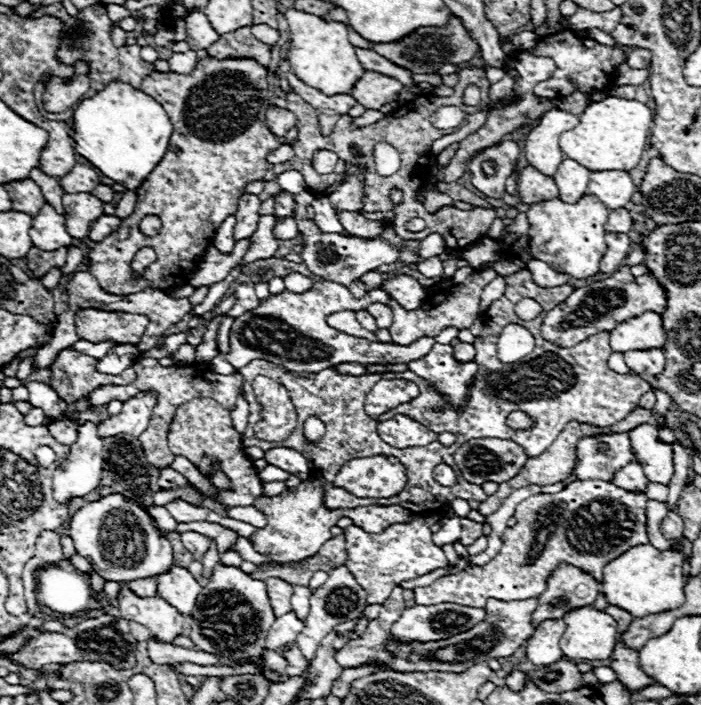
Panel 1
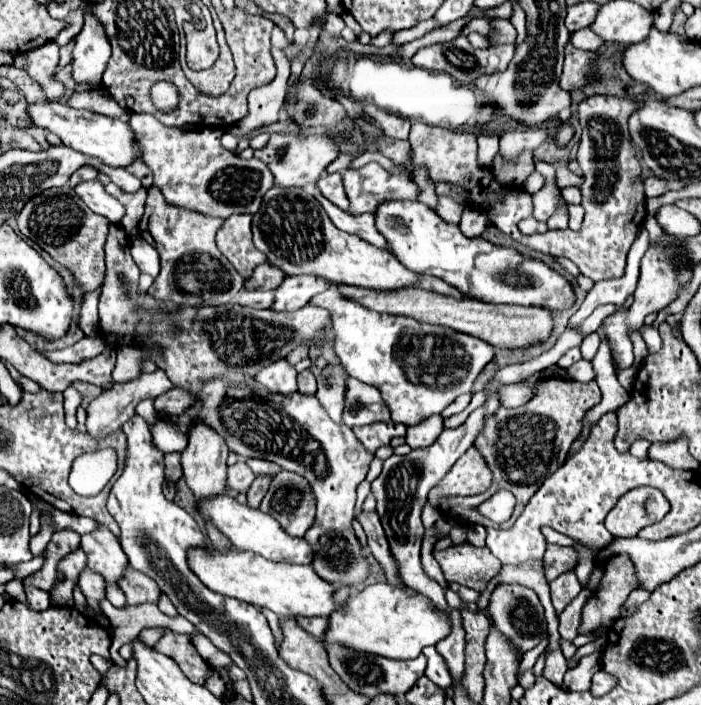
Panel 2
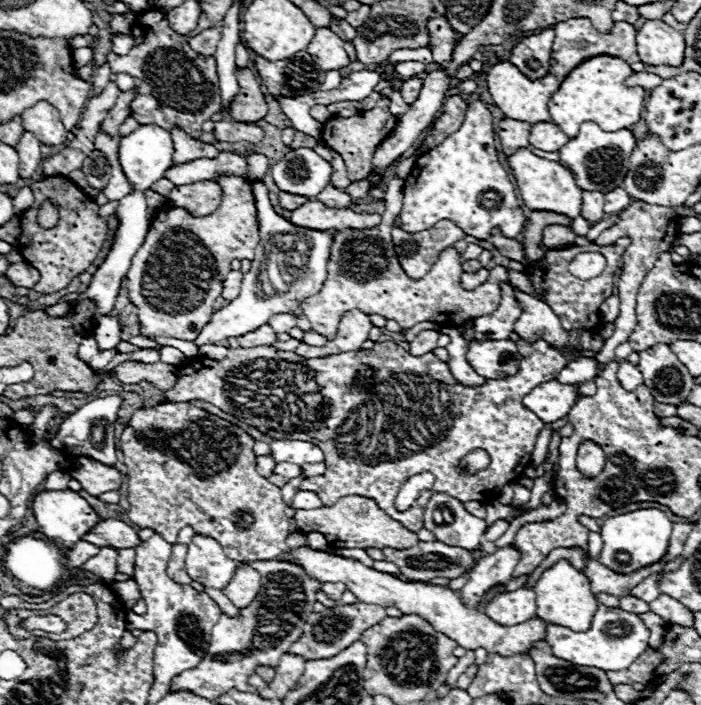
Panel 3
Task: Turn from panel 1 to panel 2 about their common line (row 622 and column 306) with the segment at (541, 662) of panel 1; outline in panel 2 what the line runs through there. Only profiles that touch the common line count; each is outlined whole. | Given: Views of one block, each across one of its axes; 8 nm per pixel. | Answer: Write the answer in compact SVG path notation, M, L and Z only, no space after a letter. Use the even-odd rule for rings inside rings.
M220 494L210 500L198 502L198 512L204 516L210 516L210 520L216 524L216 528L228 536L236 550L252 550L256 554L262 554L268 560L276 562L292 562L292 564L312 564L314 552L310 550L310 544L304 538L290 536L286 530L280 528L278 520L274 516L268 516L260 508L250 508L244 504L238 504L232 496Z

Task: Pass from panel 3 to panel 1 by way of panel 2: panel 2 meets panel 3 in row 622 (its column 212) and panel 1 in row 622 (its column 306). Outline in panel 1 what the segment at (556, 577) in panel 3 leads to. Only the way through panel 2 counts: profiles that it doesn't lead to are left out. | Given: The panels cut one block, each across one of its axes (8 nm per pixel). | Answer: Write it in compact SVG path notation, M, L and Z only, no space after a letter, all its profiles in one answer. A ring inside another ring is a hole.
M592 606L564 616L566 632L560 640L564 656L572 660L608 660L616 644L616 620Z

